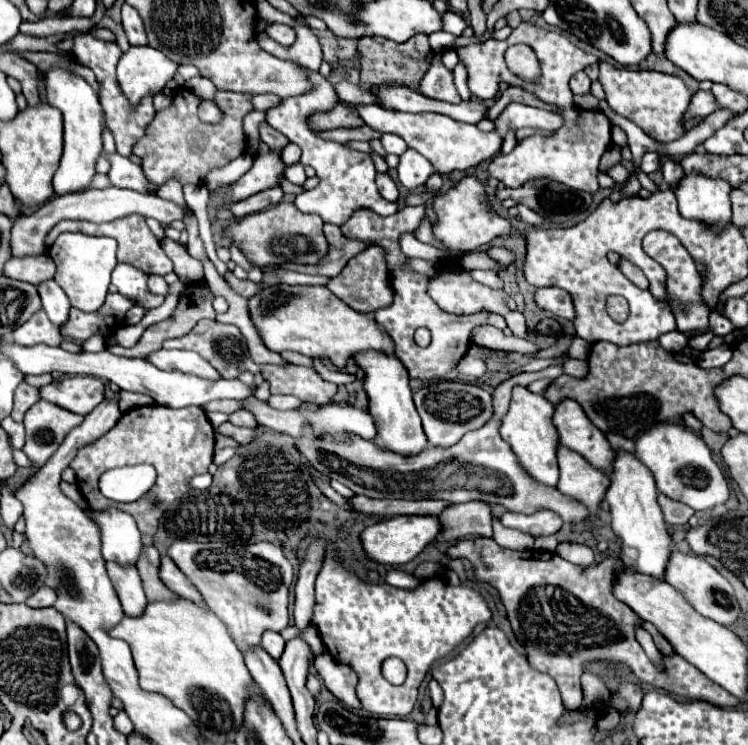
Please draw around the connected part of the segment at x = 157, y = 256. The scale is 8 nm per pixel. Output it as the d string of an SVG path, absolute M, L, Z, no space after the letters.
M124 216L108 224L94 234L114 236L118 242L118 262L132 264L146 274L172 272L170 258L162 252L160 241L148 228L144 216Z

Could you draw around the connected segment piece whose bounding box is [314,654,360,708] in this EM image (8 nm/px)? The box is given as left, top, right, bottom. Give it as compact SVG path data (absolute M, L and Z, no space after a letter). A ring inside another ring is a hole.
M322 654L314 658L314 668L318 674L322 674L324 686L348 708L360 708L360 700L356 696L356 684L358 676L354 674L352 668L338 664L332 660L330 654Z

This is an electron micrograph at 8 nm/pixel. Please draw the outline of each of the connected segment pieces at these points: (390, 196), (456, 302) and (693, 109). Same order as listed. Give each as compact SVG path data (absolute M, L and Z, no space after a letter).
M378 174L376 176L376 186L382 198L386 198L388 202L396 202L398 200L398 188L392 182L392 178L388 174Z
M460 270L460 272L442 272L438 278L434 278L428 286L428 294L432 296L432 300L446 312L450 314L474 314L474 312L480 312L480 310L490 310L490 312L498 312L506 318L508 322L508 328L514 332L516 338L524 338L524 340L530 340L534 344L540 344L536 334L532 334L526 326L526 320L522 314L518 312L510 312L504 304L504 298L506 298L506 292L504 290L492 290L484 284L478 284L472 280L470 272L468 270Z
M698 90L698 92L694 94L694 100L690 102L690 106L688 106L682 122L688 122L688 120L692 120L692 118L704 120L704 118L706 118L708 114L712 114L716 108L718 108L718 106L716 106L716 100L714 100L712 92L702 92L702 90Z

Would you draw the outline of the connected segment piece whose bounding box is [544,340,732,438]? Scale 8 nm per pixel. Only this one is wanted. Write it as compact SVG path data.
M658 340L630 344L624 348L610 342L596 342L592 348L586 378L578 380L562 374L544 392L552 404L558 404L562 398L572 398L602 432L612 430L626 438L636 438L642 430L652 428L654 424L680 422L686 412L692 412L714 432L728 432L732 428L730 418L720 412L718 402L714 400L714 388L718 382L730 378L730 362L722 368L710 370L702 370L696 364L680 364L670 352L660 348Z

